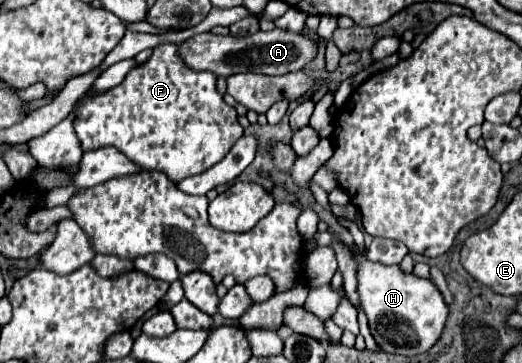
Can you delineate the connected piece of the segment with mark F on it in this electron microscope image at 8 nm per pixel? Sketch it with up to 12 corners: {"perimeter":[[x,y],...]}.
{"perimeter":[[155,47],[77,101],[83,151],[175,183],[243,135],[217,77]]}

